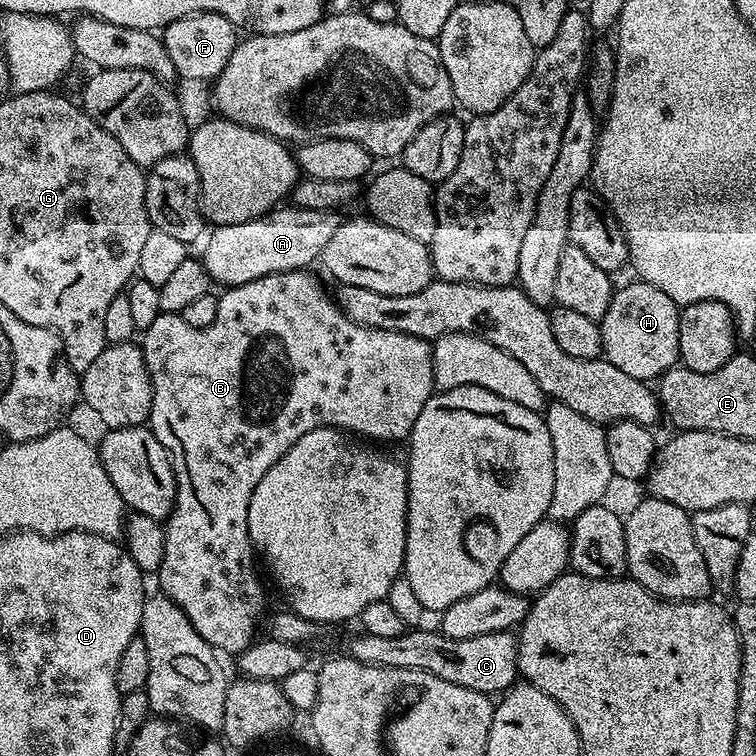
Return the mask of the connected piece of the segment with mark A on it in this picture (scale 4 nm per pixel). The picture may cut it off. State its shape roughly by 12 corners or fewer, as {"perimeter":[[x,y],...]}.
{"perimeter":[[277,207],[207,233],[225,289],[321,259],[335,211]]}

